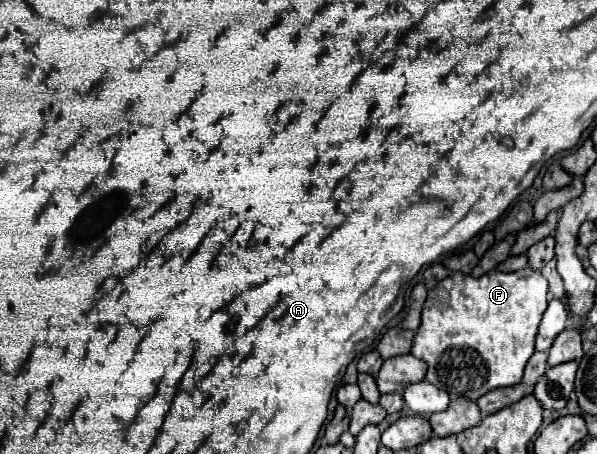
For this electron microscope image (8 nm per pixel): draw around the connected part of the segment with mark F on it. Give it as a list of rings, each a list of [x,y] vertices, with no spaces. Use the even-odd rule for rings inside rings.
[[[528,267],[514,273],[502,273],[492,269],[478,279],[466,273],[452,273],[428,291],[422,307],[422,323],[414,337],[412,355],[426,361],[426,379],[442,387],[450,397],[466,397],[476,401],[492,389],[510,387],[522,379],[522,371],[530,355],[534,353],[538,323],[548,305],[548,281],[542,277],[542,273]]]

